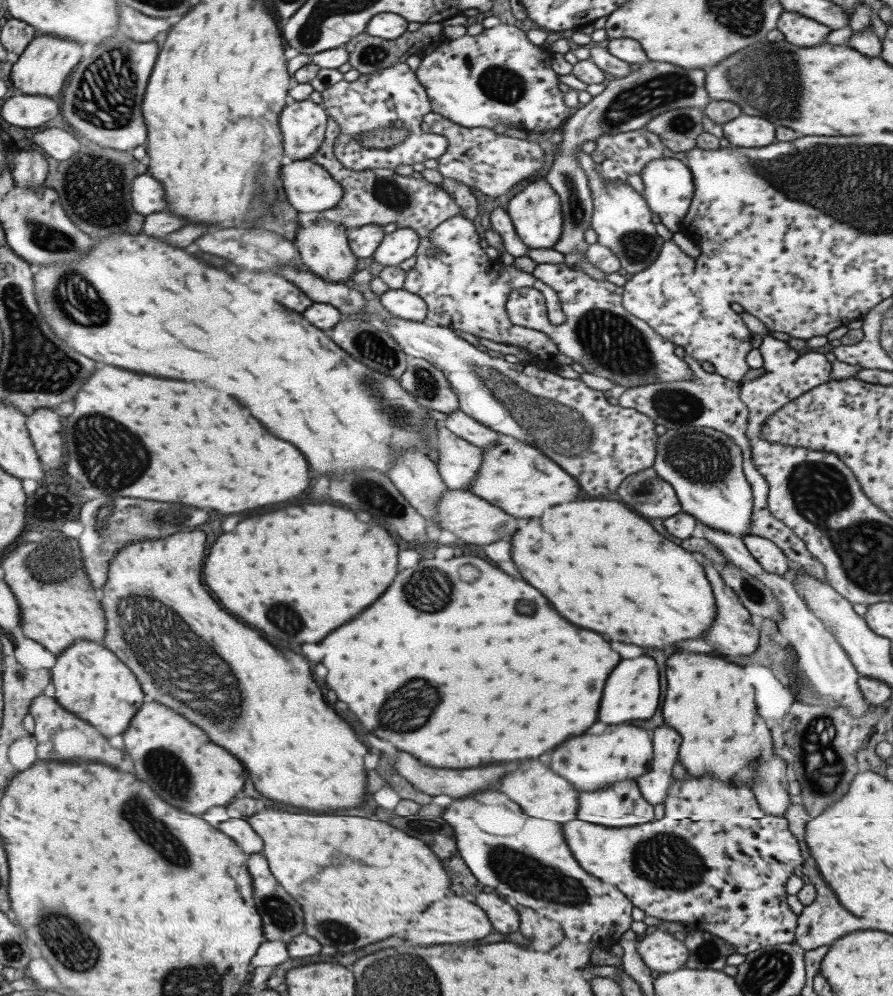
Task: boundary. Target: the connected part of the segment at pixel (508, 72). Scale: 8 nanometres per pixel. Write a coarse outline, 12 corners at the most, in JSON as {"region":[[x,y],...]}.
{"region":[[503,20],[414,74],[467,128],[539,134],[571,112],[551,53]]}

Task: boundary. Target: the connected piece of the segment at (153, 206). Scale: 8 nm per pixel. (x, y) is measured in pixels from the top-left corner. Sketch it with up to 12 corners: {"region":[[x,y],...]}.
{"region":[[149,174],[135,180],[137,212],[167,208],[165,188]]}

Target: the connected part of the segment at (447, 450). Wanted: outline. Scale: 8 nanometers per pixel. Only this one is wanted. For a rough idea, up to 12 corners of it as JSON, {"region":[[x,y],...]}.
{"region":[[436,423],[436,469],[468,490],[482,449]]}

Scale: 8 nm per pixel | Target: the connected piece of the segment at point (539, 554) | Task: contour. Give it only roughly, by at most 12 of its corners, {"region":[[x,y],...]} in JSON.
{"region":[[613,500],[517,520],[565,620],[641,648],[701,636],[691,552]]}

